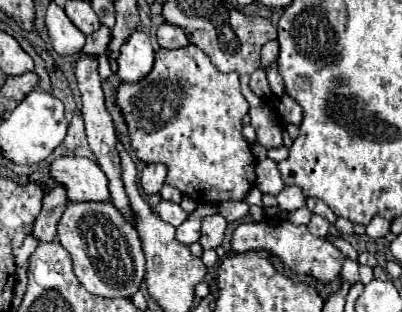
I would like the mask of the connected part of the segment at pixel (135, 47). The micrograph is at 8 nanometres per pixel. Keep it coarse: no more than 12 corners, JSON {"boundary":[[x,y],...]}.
{"boundary":[[134,31],[122,45],[118,77],[142,81],[154,65],[150,37]]}

